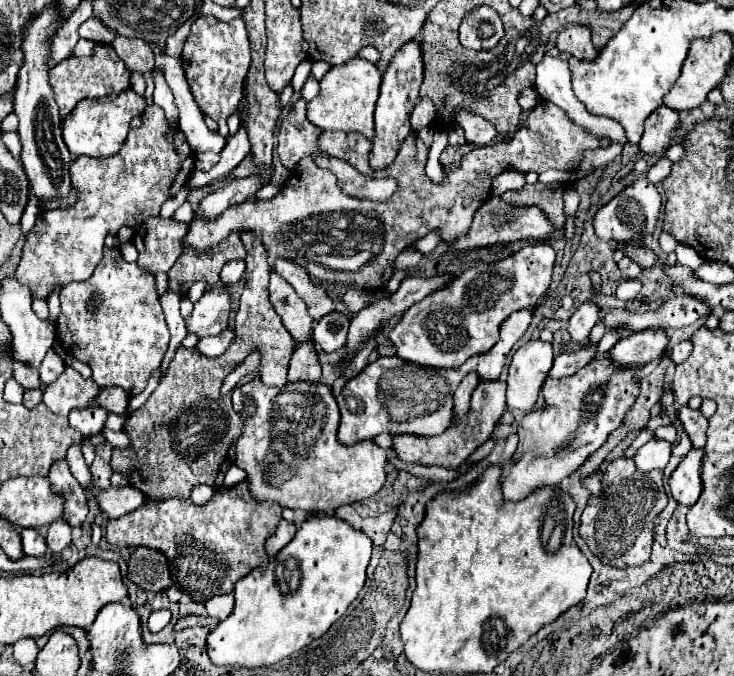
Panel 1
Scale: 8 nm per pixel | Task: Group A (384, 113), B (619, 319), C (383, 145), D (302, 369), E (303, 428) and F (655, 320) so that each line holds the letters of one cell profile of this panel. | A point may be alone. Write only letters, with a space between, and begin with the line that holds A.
A C
B F
D
E

